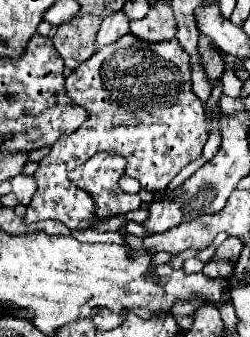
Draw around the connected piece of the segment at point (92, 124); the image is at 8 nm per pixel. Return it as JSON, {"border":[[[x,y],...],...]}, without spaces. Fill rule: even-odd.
{"border":[[[128,33],[120,37],[120,41],[114,41],[112,45],[98,49],[88,61],[84,61],[78,69],[74,69],[72,75],[66,79],[66,91],[74,103],[82,105],[88,111],[90,117],[78,131],[60,137],[60,141],[52,145],[50,155],[46,155],[38,163],[38,171],[34,173],[38,191],[32,197],[32,203],[28,205],[24,217],[26,225],[54,219],[62,221],[68,229],[86,229],[94,223],[94,207],[96,207],[94,199],[86,191],[76,189],[76,185],[70,185],[70,181],[66,181],[66,171],[72,171],[74,167],[82,165],[98,151],[118,151],[120,155],[124,155],[128,159],[126,175],[140,181],[142,189],[154,193],[166,189],[182,167],[198,159],[202,155],[204,143],[208,141],[204,105],[192,93],[190,57],[176,39],[150,43],[150,41],[140,41],[138,37]]]}

